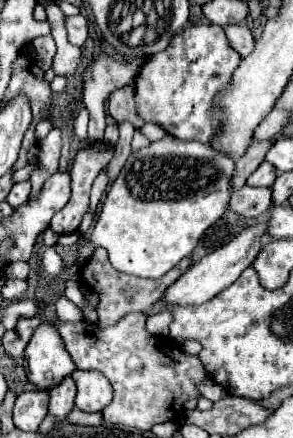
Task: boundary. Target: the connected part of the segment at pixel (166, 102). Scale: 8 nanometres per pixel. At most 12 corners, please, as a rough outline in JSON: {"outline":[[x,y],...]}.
{"outline":[[191,25],[135,79],[137,113],[211,143],[213,99],[241,57]]}

